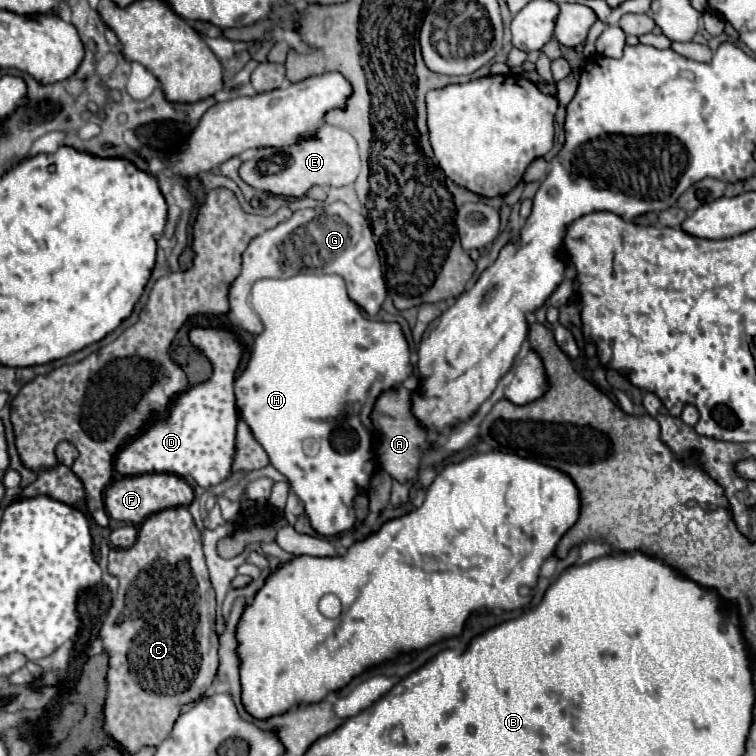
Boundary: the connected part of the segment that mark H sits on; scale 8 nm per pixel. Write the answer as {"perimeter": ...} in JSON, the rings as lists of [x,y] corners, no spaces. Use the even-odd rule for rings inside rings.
{"perimeter":[[[298,274],[286,280],[258,280],[252,288],[252,306],[258,312],[264,330],[254,338],[252,342],[252,350],[250,350],[250,360],[246,364],[246,368],[240,372],[240,376],[234,382],[234,396],[236,396],[236,410],[238,410],[238,418],[244,420],[248,424],[248,428],[252,430],[254,438],[258,440],[258,444],[266,450],[270,464],[282,472],[286,476],[286,480],[290,482],[292,490],[298,494],[298,498],[304,502],[304,510],[312,522],[312,528],[318,534],[340,534],[346,532],[354,526],[354,496],[358,492],[364,492],[370,476],[374,474],[376,462],[374,452],[372,452],[372,424],[370,424],[370,410],[374,406],[374,400],[380,392],[394,388],[396,384],[400,384],[402,380],[406,380],[408,376],[412,376],[412,364],[410,364],[410,350],[408,350],[408,342],[402,334],[402,328],[398,324],[388,324],[388,322],[372,322],[368,318],[364,318],[364,314],[360,314],[360,308],[348,298],[346,294],[346,286],[344,280],[340,276],[330,276],[330,274]]]}

